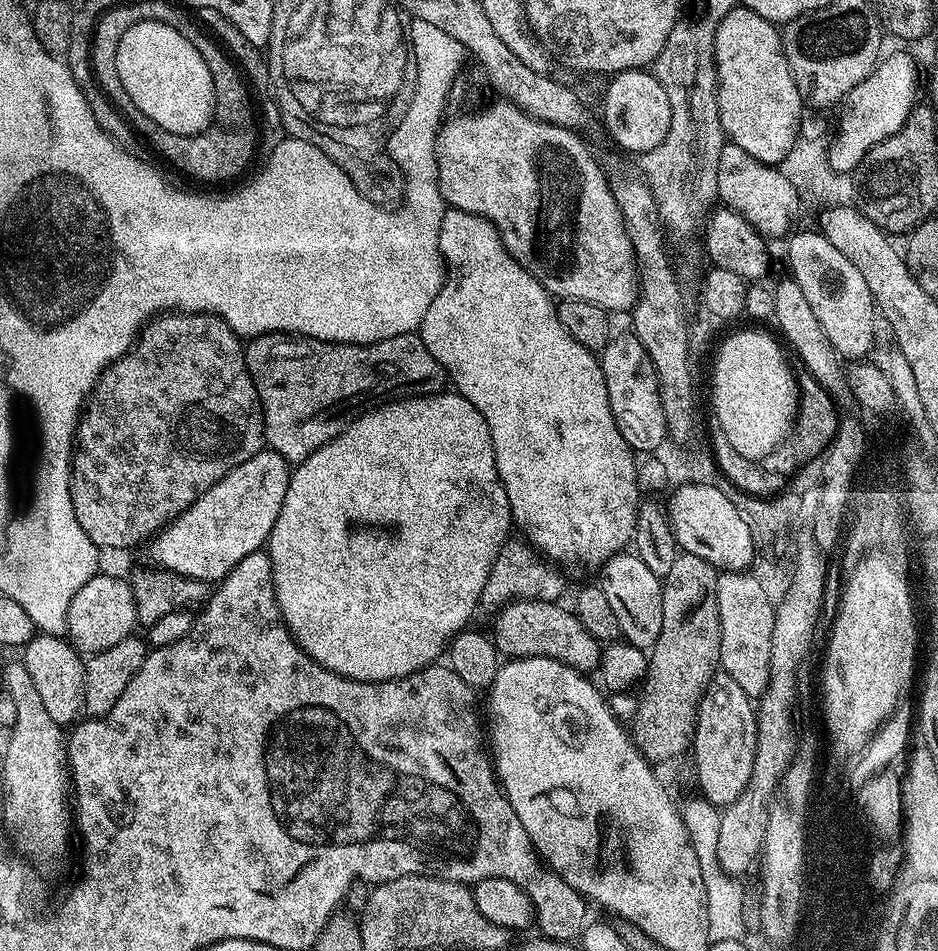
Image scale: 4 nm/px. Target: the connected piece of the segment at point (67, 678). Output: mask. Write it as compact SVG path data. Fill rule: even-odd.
M44 633L34 636L33 640L25 645L22 655L24 655L22 663L34 678L34 686L37 687L50 718L63 728L73 725L84 709L85 661L83 657L67 639Z

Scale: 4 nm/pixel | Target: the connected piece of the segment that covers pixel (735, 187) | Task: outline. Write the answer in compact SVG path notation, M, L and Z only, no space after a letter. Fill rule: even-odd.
M731 142L725 143L722 154L718 158L718 200L723 207L737 212L750 227L765 238L787 237L793 231L792 223L795 222L796 215L802 212L799 194L790 184L790 179L782 176L779 167L758 162L758 158L746 154L742 146Z

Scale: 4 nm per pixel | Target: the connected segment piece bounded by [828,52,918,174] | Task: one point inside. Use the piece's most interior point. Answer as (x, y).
(878, 107)

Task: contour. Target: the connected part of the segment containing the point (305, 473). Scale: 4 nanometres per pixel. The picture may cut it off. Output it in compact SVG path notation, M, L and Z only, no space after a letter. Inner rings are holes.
M441 390L418 396L389 399L379 406L372 406L361 412L347 428L340 431L330 442L326 442L318 450L314 450L314 454L310 454L301 464L292 468L292 477L286 486L286 498L282 502L282 510L278 514L278 522L274 522L266 545L270 566L272 567L272 589L276 595L276 605L280 607L280 618L288 627L288 633L296 641L298 647L326 670L330 670L339 676L345 676L348 680L360 680L364 684L381 684L384 680L401 680L403 676L409 676L418 670L427 668L430 664L437 663L445 655L446 649L452 643L453 638L469 627L468 619L474 614L477 615L480 607L482 586L486 586L486 578L490 578L490 566L494 566L494 558L498 558L498 550L502 550L502 546L508 543L510 539L508 531L513 531L513 528L512 507L506 498L506 490L502 486L500 475L496 469L494 446L490 438L490 430L486 426L486 418L482 418L482 414L478 414L478 410L474 410L474 406L470 406L470 402L466 402L466 398L455 390Z

